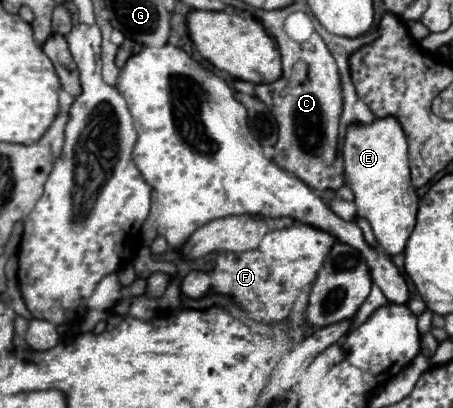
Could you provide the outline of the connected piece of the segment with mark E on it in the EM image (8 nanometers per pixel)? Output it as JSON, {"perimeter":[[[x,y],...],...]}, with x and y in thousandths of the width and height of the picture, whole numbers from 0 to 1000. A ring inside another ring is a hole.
{"perimeter":[[[857,284],[826,294],[826,304],[773,309],[764,324],[755,382],[764,451],[781,471],[790,529],[817,544],[830,593],[852,623],[887,623],[896,608],[896,588],[918,549],[923,475],[905,446],[901,348],[883,304],[874,299],[874,289]]]}

